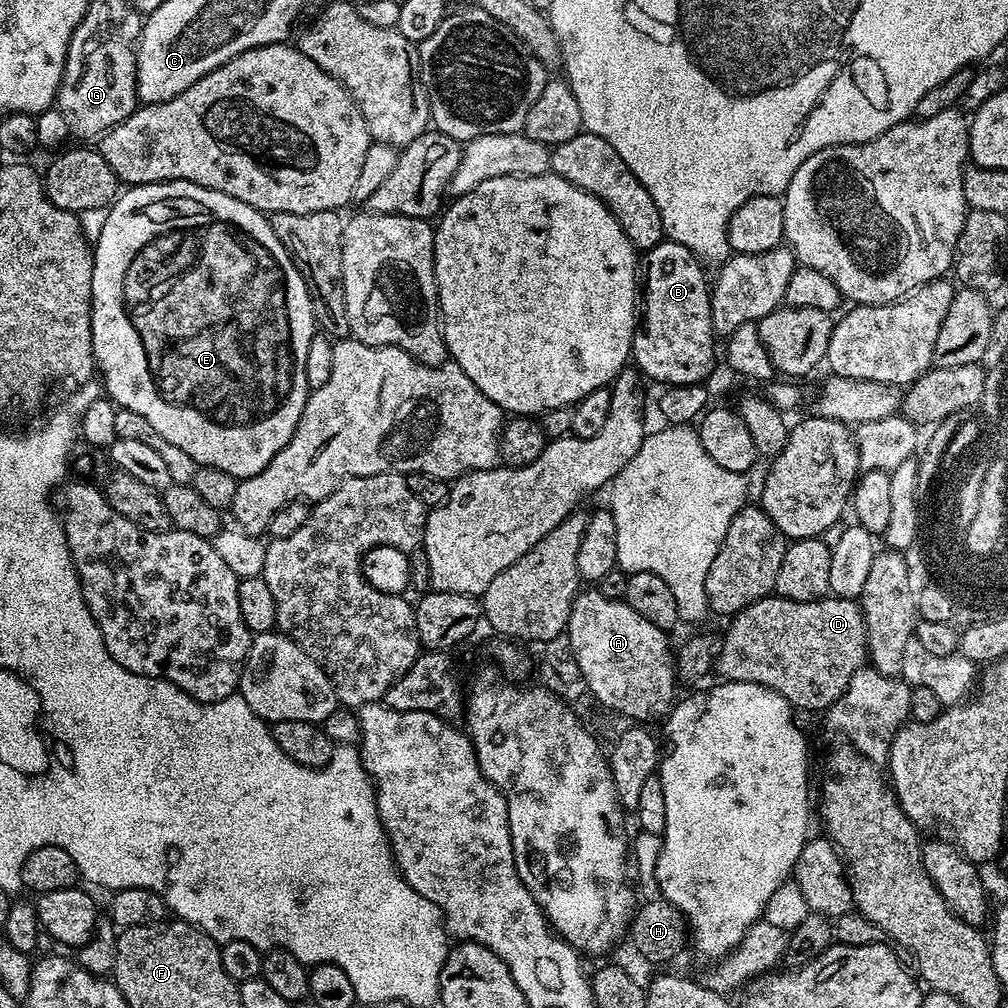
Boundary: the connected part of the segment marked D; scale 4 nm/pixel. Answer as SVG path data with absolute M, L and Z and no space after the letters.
M764 596L758 602L754 602L750 606L746 606L742 611L735 613L727 621L728 629L723 629L722 635L722 652L718 654L714 668L718 673L721 672L723 679L728 682L738 684L757 684L763 688L769 688L771 692L777 692L782 698L786 698L786 702L792 705L793 709L800 710L805 708L808 712L816 712L826 710L843 694L846 686L850 686L850 678L854 678L854 674L865 667L866 661L869 659L867 626L864 624L864 616L861 605L856 600L840 600L835 598L825 598L822 600L791 600L785 596Z

